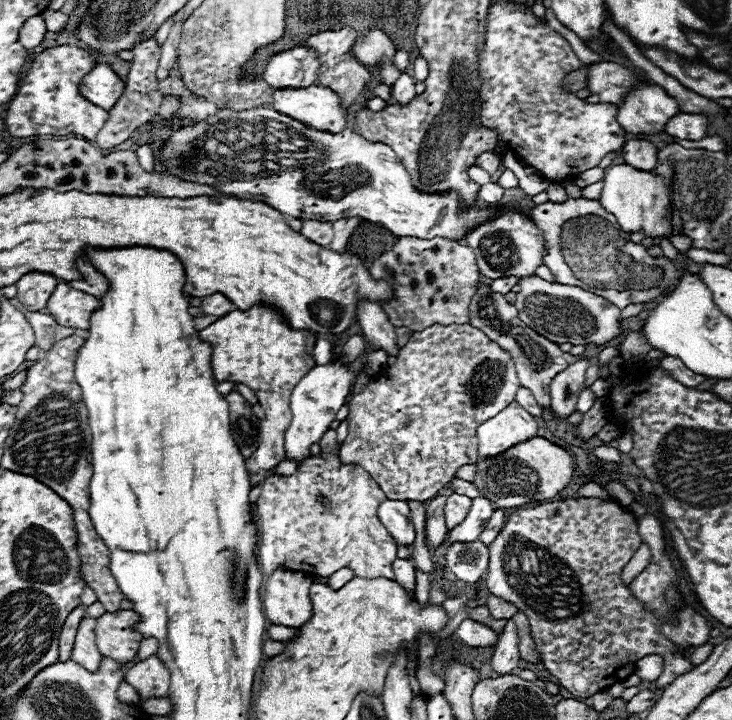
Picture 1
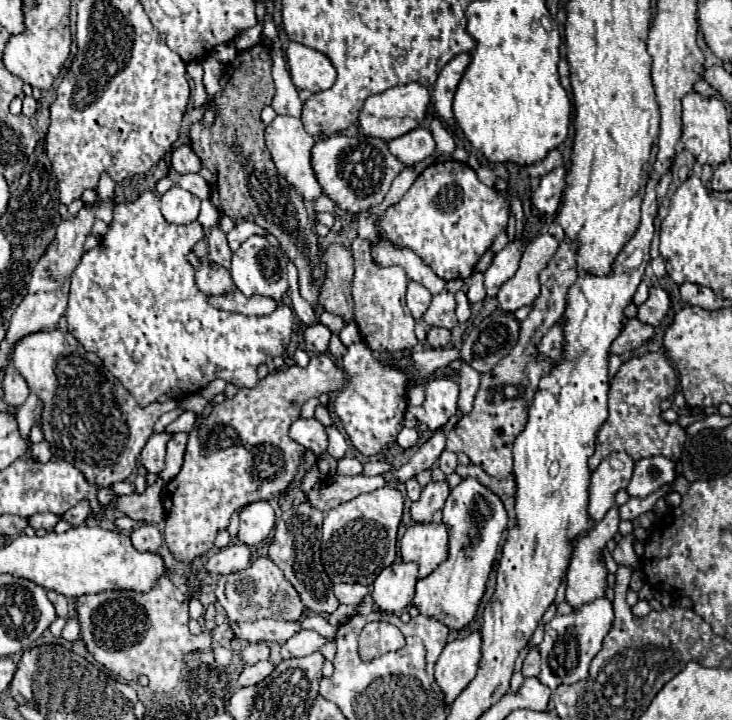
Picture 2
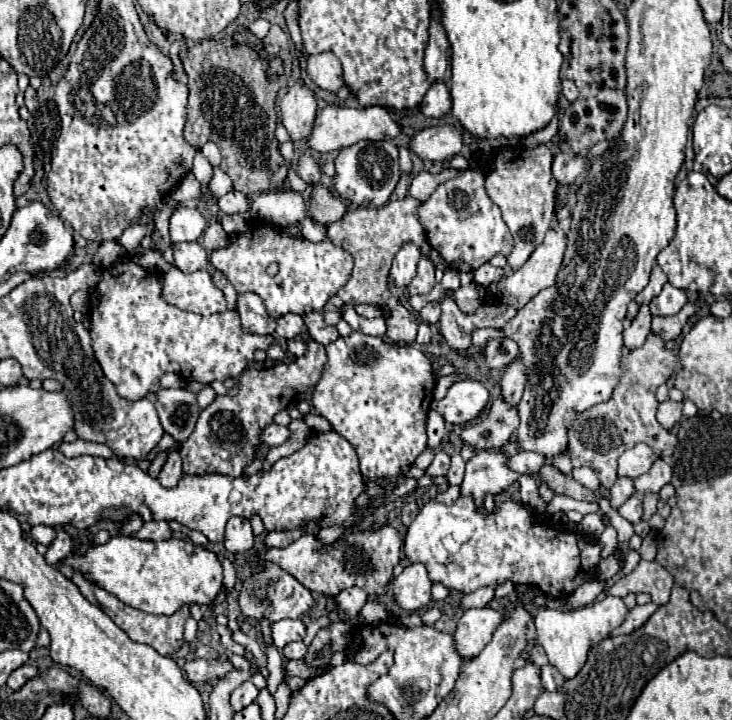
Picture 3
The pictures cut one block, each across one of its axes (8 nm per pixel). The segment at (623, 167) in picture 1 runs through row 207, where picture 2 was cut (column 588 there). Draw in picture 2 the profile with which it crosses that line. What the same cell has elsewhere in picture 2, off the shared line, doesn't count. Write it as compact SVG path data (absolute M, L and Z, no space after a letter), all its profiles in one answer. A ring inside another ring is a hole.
M596 598L594 602L588 602L580 606L580 610L574 610L572 614L566 616L556 614L544 626L544 640L538 646L542 656L542 672L538 680L552 690L560 684L574 684L578 680L584 680L588 676L588 666L592 658L602 650L602 640L606 638L612 626L614 626L614 610L608 598Z

